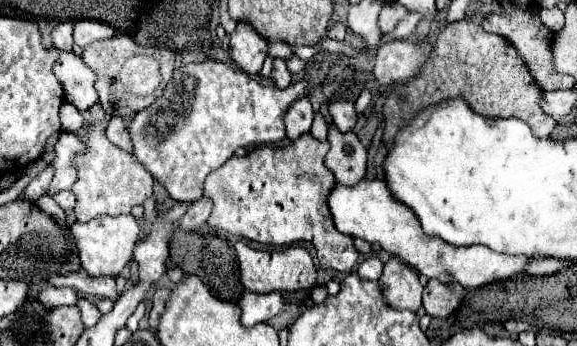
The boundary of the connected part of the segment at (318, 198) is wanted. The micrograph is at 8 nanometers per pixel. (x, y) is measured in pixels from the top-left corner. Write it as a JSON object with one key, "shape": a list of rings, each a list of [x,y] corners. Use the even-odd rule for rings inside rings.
{"shape":[[[301,134],[283,146],[257,146],[241,158],[229,158],[203,182],[203,196],[213,202],[207,224],[269,246],[307,240],[313,242],[323,268],[351,272],[359,264],[359,252],[353,248],[353,238],[333,226],[327,208],[327,196],[335,184],[333,174],[323,164],[327,150],[329,142]]]}

